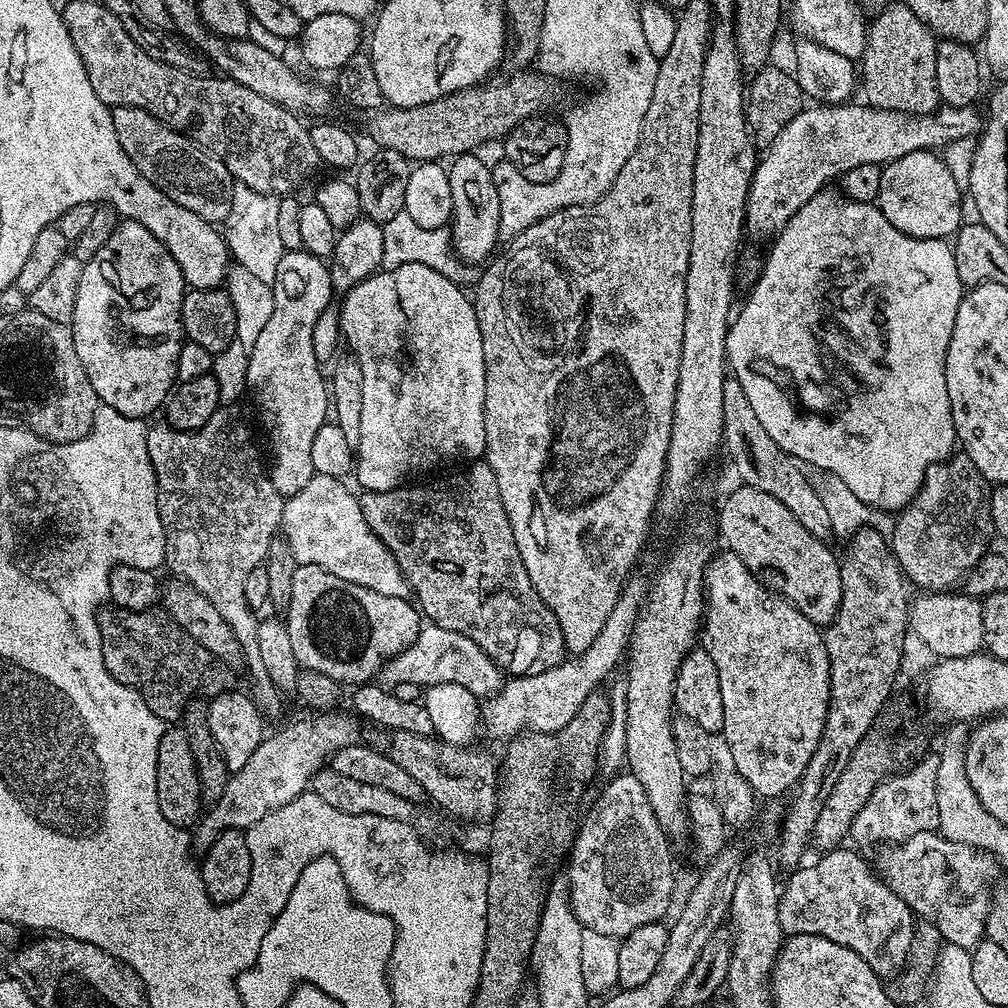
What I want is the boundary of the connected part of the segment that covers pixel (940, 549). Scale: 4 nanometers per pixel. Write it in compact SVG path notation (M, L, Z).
M953 454L946 460L940 460L930 470L926 470L924 481L914 498L895 517L890 547L895 554L900 570L909 581L912 580L920 590L928 592L943 592L957 587L956 583L963 581L972 567L989 551L991 540L994 540L994 529L990 518L990 485L982 478L982 470L970 462L963 454Z

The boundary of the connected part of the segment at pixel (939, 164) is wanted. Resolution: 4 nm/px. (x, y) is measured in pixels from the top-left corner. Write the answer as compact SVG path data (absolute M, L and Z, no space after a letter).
M935 151L912 152L883 165L881 186L874 201L876 207L886 214L886 222L902 234L910 234L914 238L934 238L943 240L956 235L956 229L962 223L960 217L960 196L962 190L958 182L954 182L954 174L946 166L946 162Z

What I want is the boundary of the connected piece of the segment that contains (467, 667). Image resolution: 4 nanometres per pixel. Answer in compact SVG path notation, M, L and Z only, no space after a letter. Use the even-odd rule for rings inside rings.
M428 622L421 627L418 638L411 646L384 665L382 680L388 686L400 682L418 683L421 686L454 682L457 686L466 686L466 690L470 690L470 694L478 698L487 698L500 690L502 670L485 654L482 646L466 638L466 634L458 634L454 630L446 630Z

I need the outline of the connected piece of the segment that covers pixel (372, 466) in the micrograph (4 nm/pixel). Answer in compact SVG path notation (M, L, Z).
M418 262L403 264L391 270L377 270L372 276L358 281L357 285L343 293L344 305L339 305L340 324L343 332L343 343L352 347L354 363L362 372L362 394L364 395L364 417L360 427L360 443L358 459L354 464L354 477L366 492L385 492L405 487L415 476L436 468L439 464L448 464L451 460L476 462L485 455L486 422L484 421L484 395L486 394L486 366L482 358L482 334L478 330L478 318L471 299L464 297L461 285L455 280L438 274L438 270L430 270L430 266L422 266Z

